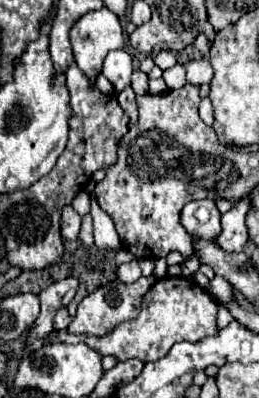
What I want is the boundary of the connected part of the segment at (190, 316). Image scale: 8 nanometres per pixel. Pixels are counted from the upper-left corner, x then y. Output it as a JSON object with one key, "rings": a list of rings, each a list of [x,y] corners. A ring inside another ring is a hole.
{"rings":[[[163,277],[147,291],[147,297],[141,303],[141,311],[133,321],[121,323],[105,337],[71,335],[67,331],[59,331],[59,341],[63,343],[85,341],[91,349],[99,351],[99,355],[113,355],[117,361],[127,361],[131,357],[143,363],[157,361],[163,355],[167,355],[169,349],[179,341],[197,343],[209,335],[217,335],[219,331],[217,309],[219,305],[195,281],[185,277]]]}

